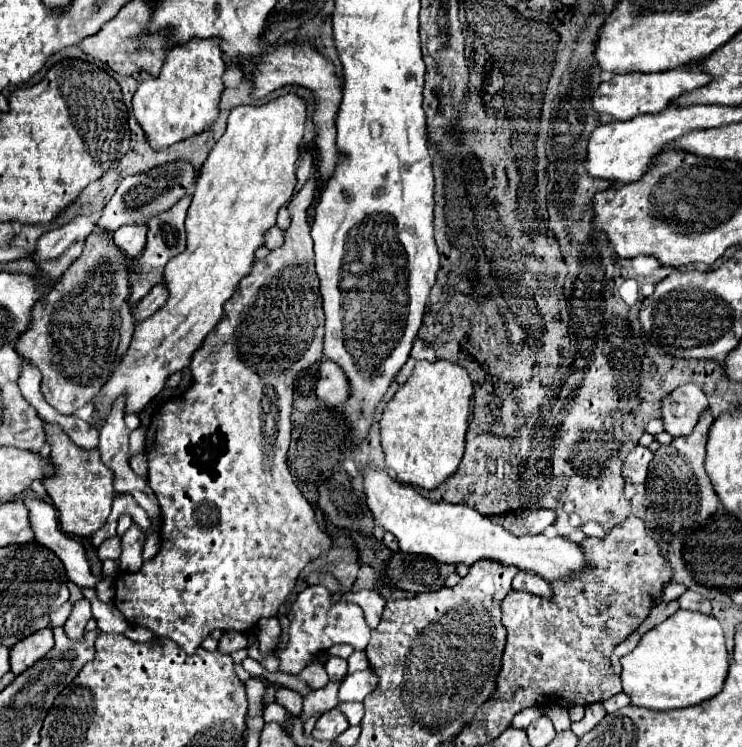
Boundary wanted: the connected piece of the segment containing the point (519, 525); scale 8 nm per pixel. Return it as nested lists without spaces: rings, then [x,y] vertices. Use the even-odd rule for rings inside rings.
[[[525,510],[525,512],[511,512],[503,518],[505,530],[511,530],[517,536],[531,536],[543,532],[555,520],[555,512],[551,510]]]

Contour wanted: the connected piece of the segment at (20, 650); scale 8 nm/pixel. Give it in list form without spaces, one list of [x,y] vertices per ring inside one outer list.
[[[43,628],[23,640],[19,640],[11,648],[11,672],[19,676],[27,668],[31,668],[37,660],[41,660],[53,648],[53,632],[51,628]]]

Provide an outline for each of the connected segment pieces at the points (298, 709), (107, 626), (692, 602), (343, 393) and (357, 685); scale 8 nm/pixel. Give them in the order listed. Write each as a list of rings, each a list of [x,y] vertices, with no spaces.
[[[281,688],[276,693],[276,702],[285,706],[292,715],[299,717],[303,710],[303,697],[292,690]]]
[[[81,588],[81,592],[91,602],[93,618],[97,620],[97,626],[99,626],[101,632],[117,632],[119,634],[119,632],[123,632],[127,628],[127,620],[123,618],[123,614],[119,614],[119,610],[115,606],[109,606],[109,604],[101,602],[97,598],[95,588],[87,588],[87,590]]]
[[[687,590],[685,594],[681,594],[677,598],[677,604],[679,608],[683,610],[697,610],[697,612],[703,612],[703,614],[711,614],[711,604],[705,596],[693,592],[693,590]]]
[[[325,360],[319,364],[319,380],[315,394],[321,402],[327,402],[327,406],[339,406],[347,400],[349,384],[343,370],[335,362]]]
[[[367,668],[355,674],[349,674],[339,688],[339,702],[363,702],[377,686],[377,676]]]

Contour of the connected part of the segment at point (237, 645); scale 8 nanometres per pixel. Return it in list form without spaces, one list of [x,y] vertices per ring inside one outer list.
[[[229,630],[223,634],[223,638],[219,640],[219,652],[225,652],[225,654],[233,654],[241,648],[247,646],[247,638],[243,632],[235,632],[235,630]]]

